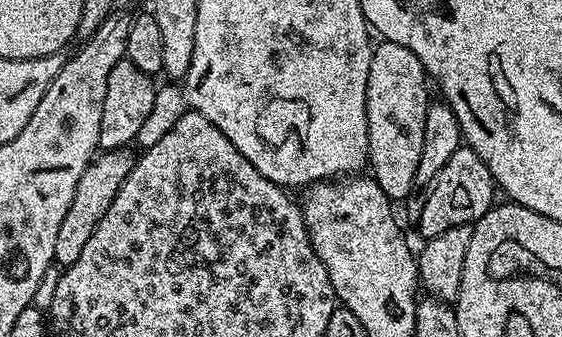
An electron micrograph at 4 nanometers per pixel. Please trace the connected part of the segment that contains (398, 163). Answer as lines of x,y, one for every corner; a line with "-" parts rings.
381,40
373,48
370,75
366,75
368,165
372,180
378,183
378,187
382,187
386,196
390,196
391,193
400,193
406,199
412,190
414,171
418,171
418,158
422,156
422,131
430,100
428,84
430,85
430,78
425,73
422,63
418,63
418,55
414,55
410,47
402,47
402,43

